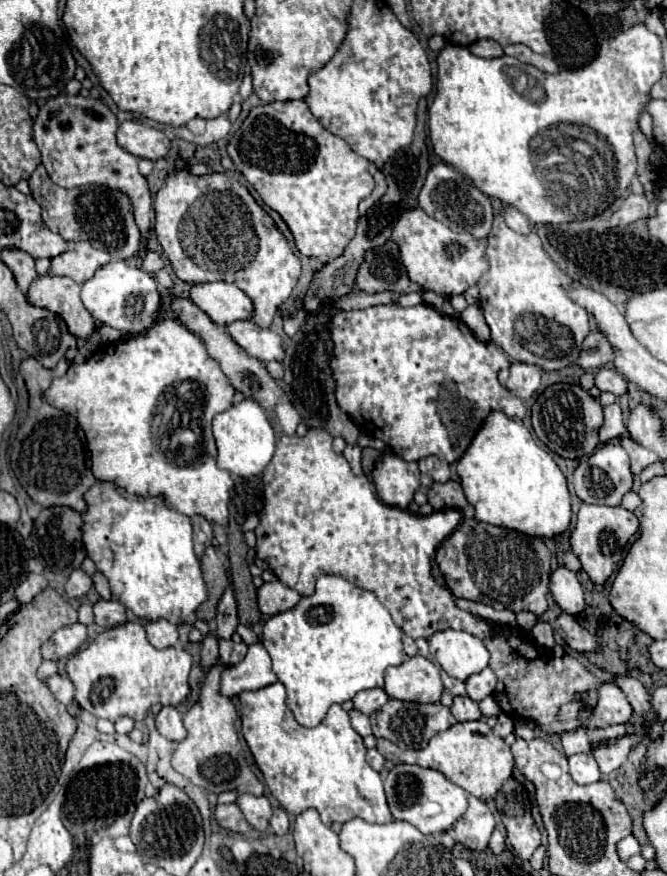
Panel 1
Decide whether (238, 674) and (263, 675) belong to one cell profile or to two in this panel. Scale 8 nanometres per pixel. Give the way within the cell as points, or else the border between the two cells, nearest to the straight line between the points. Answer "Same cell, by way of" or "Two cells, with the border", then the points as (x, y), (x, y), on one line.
Same cell, by way of (249, 667)

